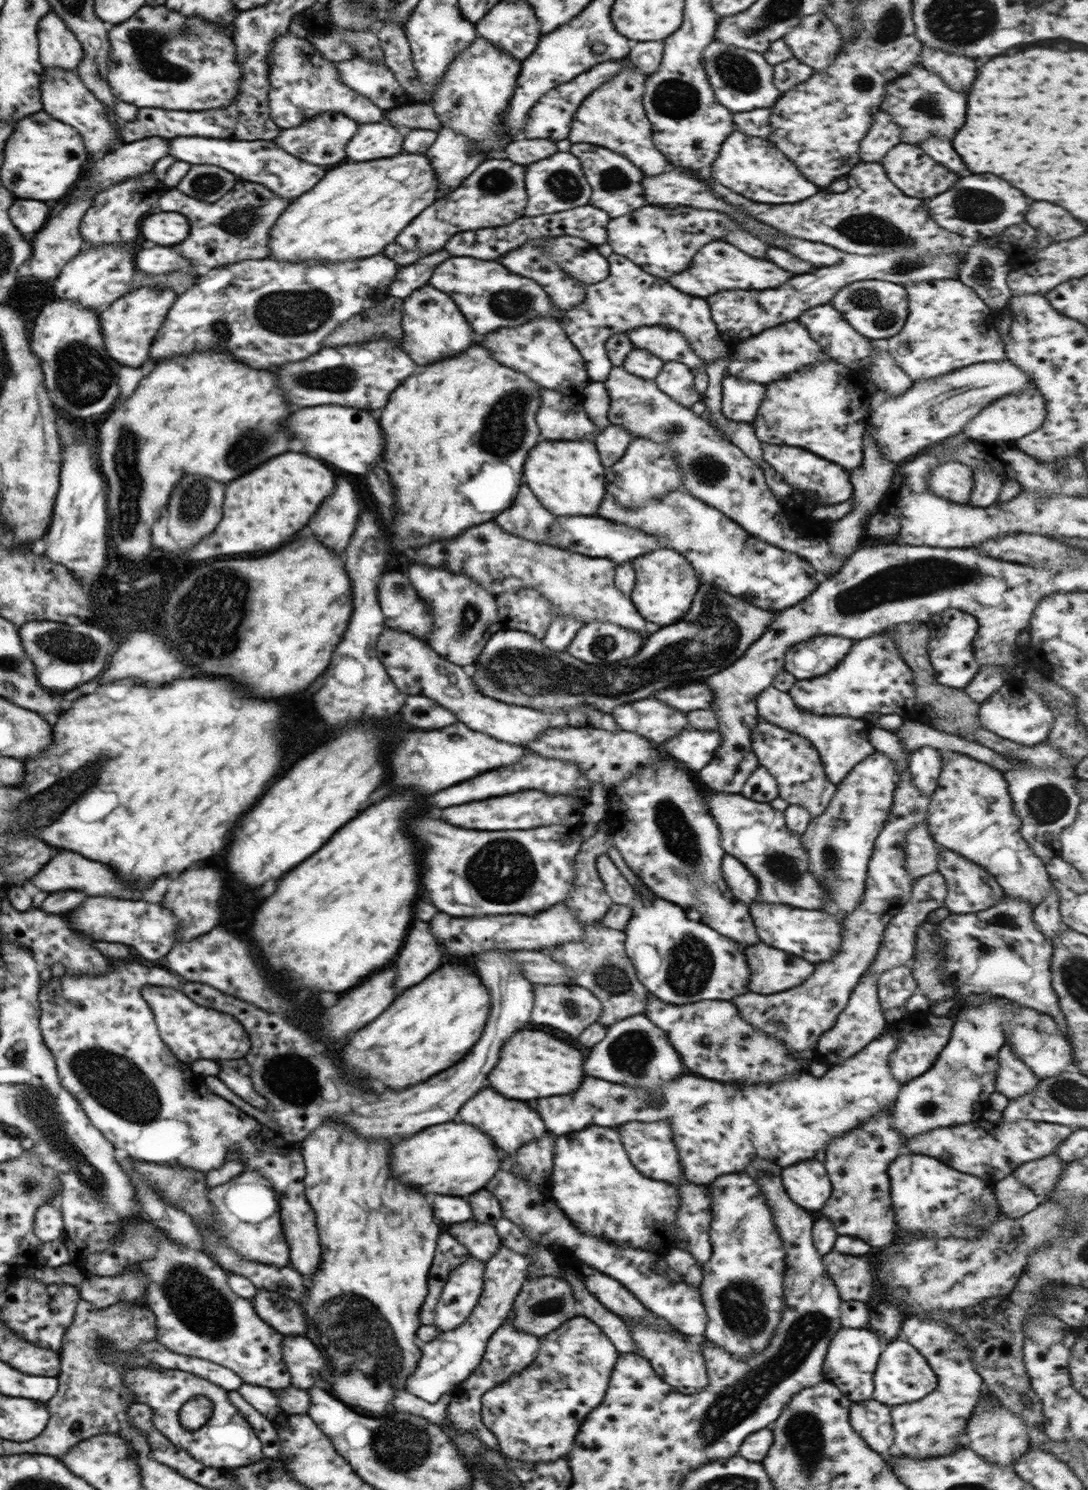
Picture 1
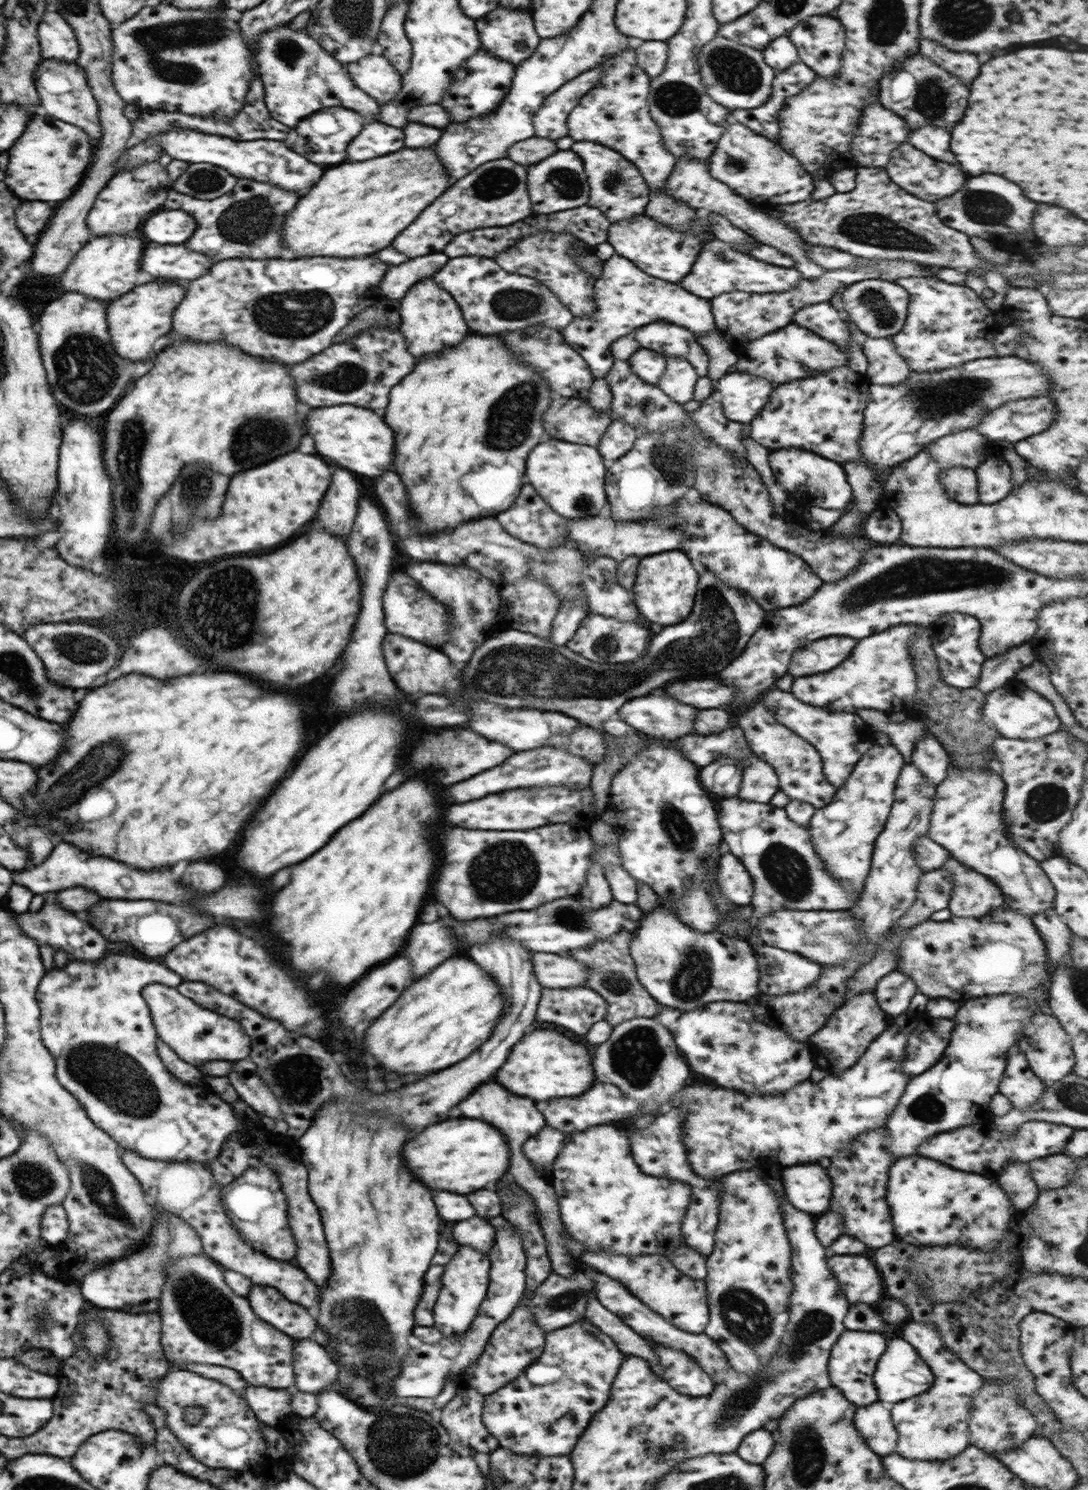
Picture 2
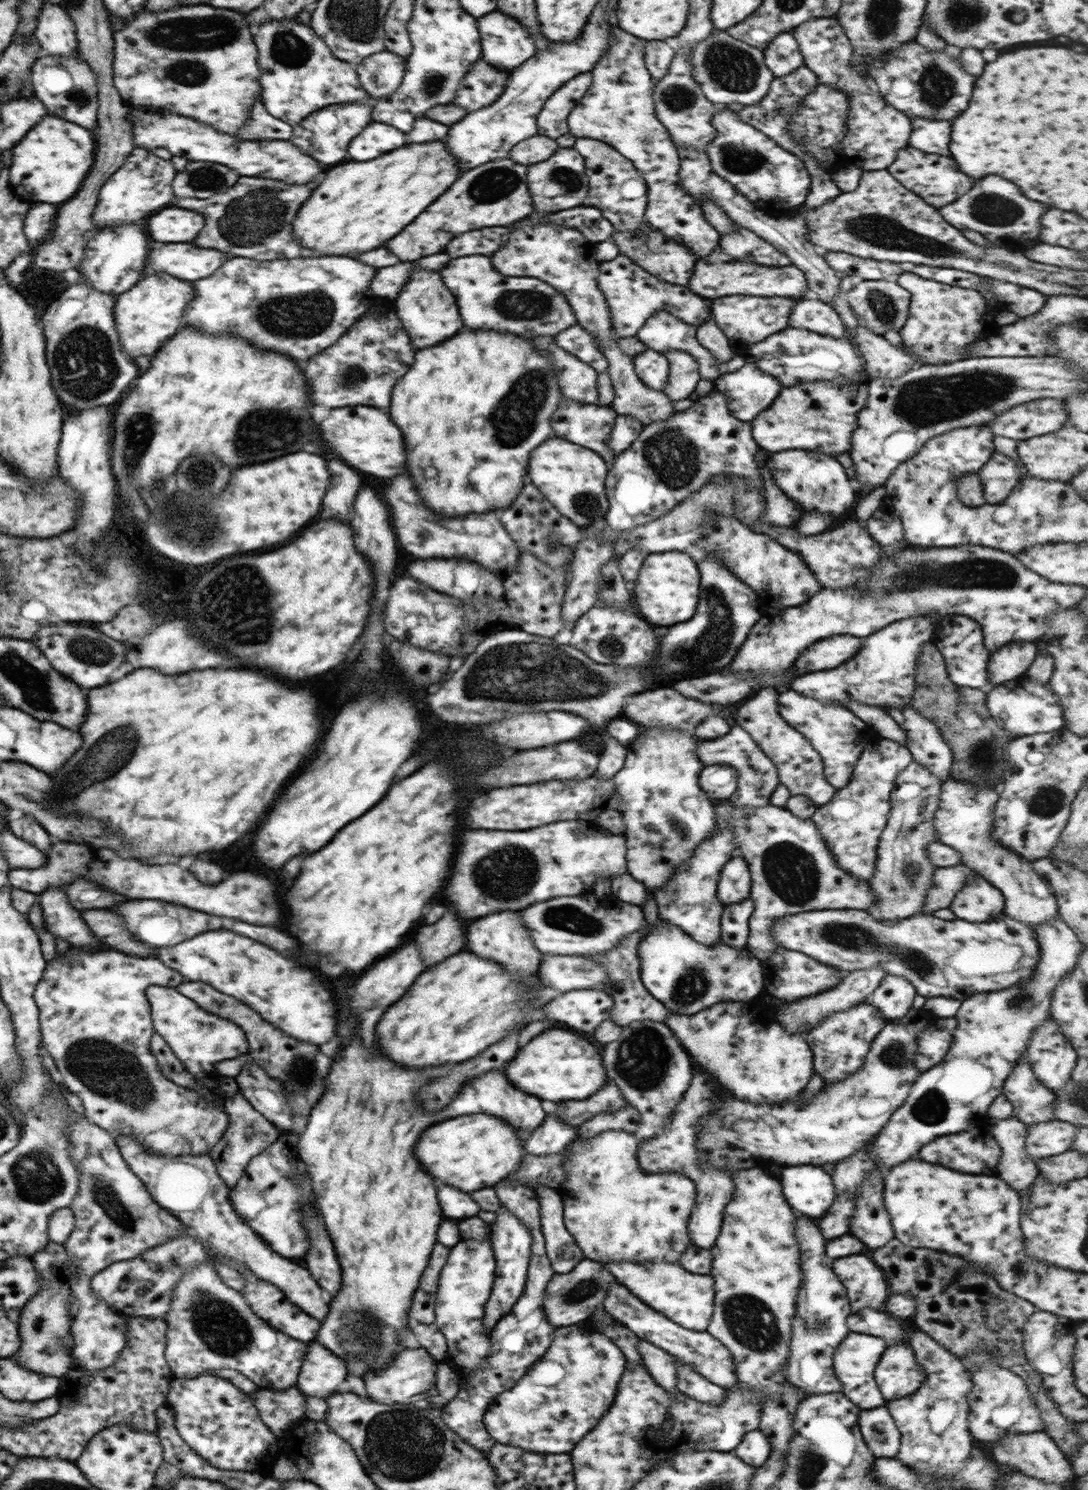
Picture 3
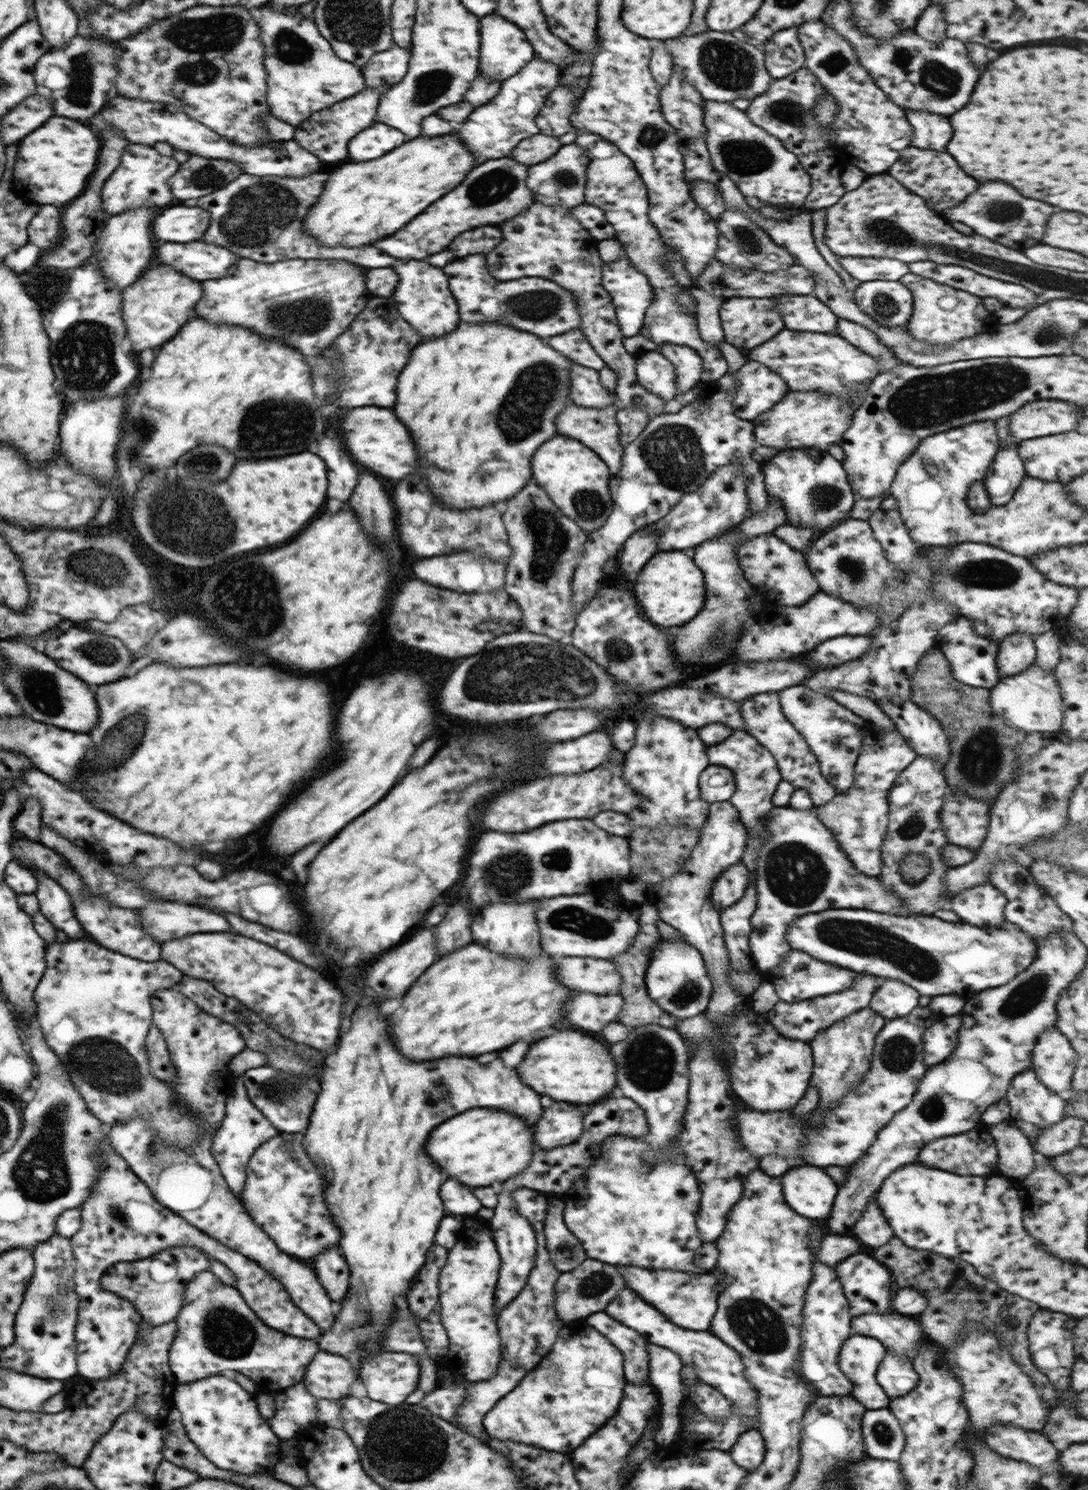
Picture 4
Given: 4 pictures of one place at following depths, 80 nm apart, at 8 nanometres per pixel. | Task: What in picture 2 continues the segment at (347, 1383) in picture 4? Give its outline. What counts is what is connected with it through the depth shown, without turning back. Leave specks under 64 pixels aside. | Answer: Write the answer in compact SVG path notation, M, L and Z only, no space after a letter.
M295 1339L292 1360L295 1382L298 1389L312 1394L334 1388L338 1378L338 1364L326 1354L323 1346L315 1340Z

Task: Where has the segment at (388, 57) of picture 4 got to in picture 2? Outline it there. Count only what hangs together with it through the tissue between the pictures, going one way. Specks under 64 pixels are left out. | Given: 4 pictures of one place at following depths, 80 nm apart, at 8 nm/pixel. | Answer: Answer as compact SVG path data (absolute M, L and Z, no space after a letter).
M383 54L365 56L356 62L346 63L345 67L351 81L380 106L390 102L401 91L403 75Z

